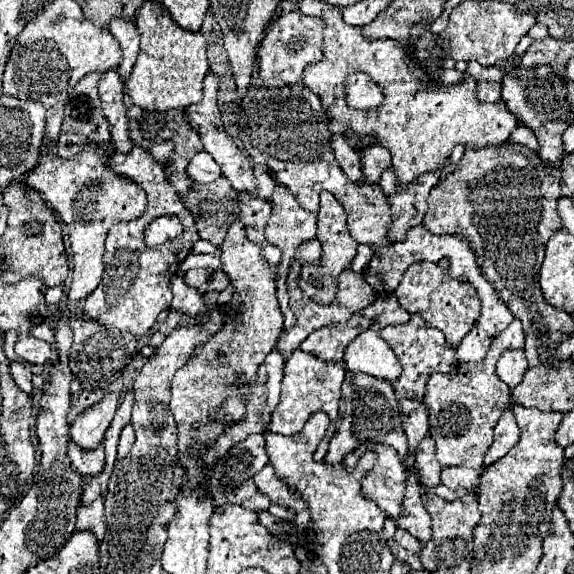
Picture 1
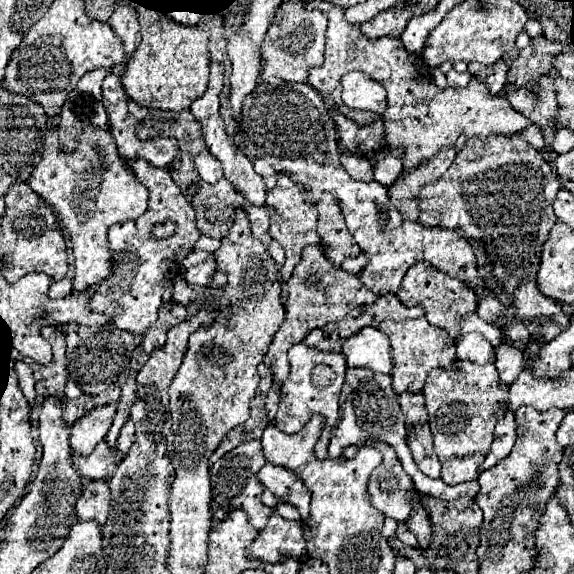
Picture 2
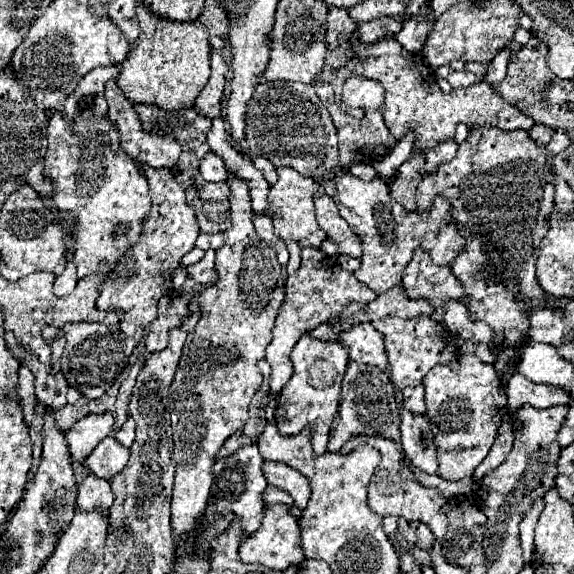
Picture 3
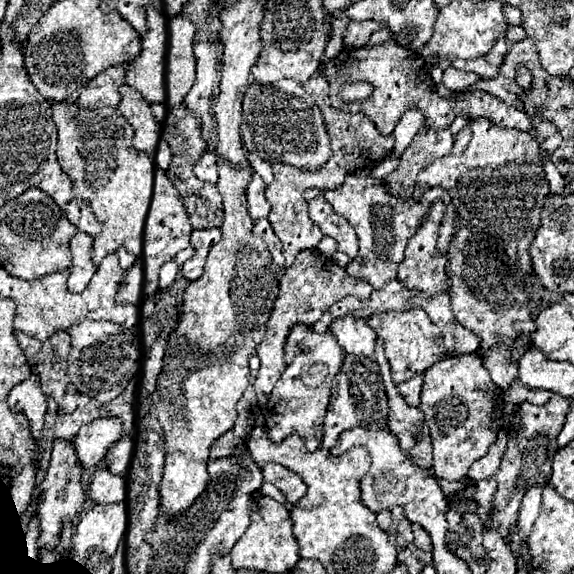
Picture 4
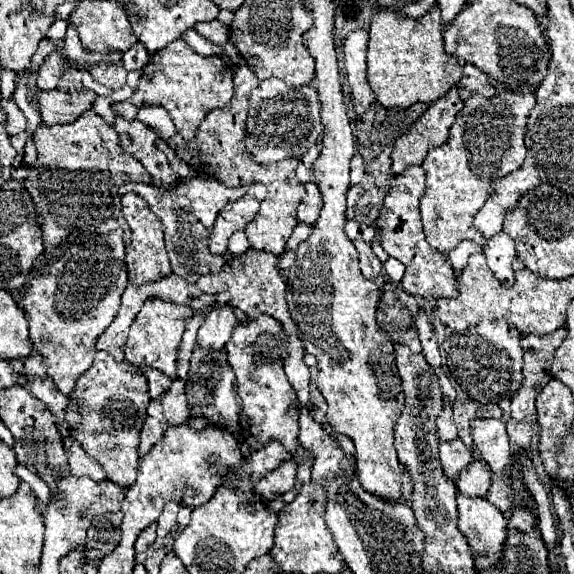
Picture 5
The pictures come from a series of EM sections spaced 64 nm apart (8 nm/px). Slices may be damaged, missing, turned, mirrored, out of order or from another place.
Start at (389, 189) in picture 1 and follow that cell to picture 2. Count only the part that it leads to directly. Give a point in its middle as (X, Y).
(387, 173)

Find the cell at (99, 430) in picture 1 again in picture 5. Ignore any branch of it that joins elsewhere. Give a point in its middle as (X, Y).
(489, 438)

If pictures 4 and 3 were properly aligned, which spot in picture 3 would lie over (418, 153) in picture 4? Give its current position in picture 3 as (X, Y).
(423, 153)

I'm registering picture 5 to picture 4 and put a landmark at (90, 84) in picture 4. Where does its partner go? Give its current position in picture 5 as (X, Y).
(491, 84)

